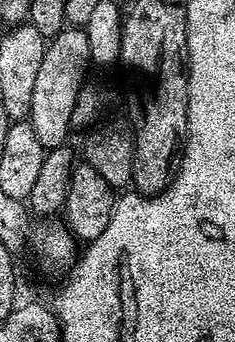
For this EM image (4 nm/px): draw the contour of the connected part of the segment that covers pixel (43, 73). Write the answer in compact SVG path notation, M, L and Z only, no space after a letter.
M65 27L45 44L42 64L34 82L34 99L30 102L30 120L44 150L57 149L69 140L68 132L74 129L71 116L79 93L86 86L84 76L90 62L90 42L84 27Z

